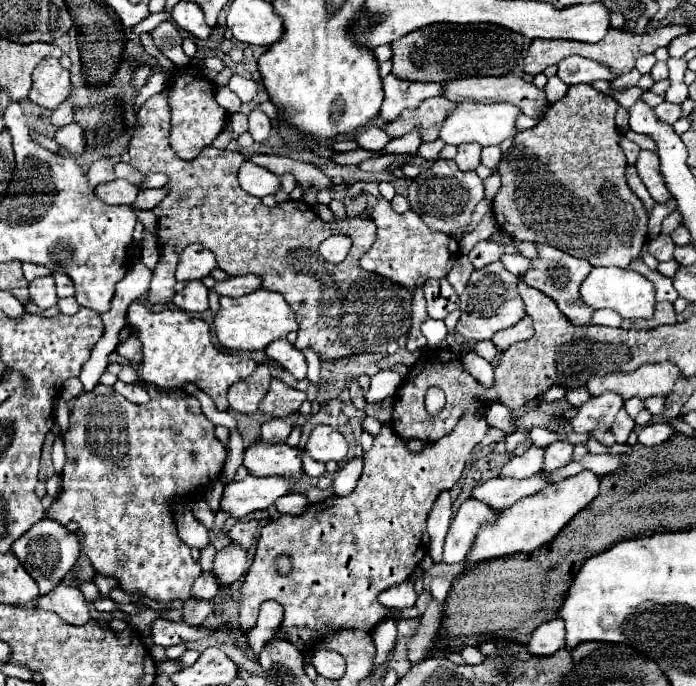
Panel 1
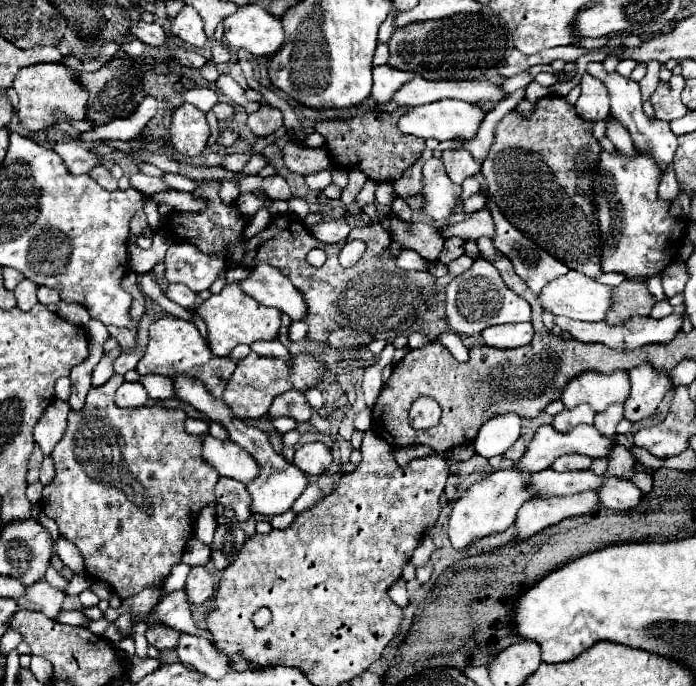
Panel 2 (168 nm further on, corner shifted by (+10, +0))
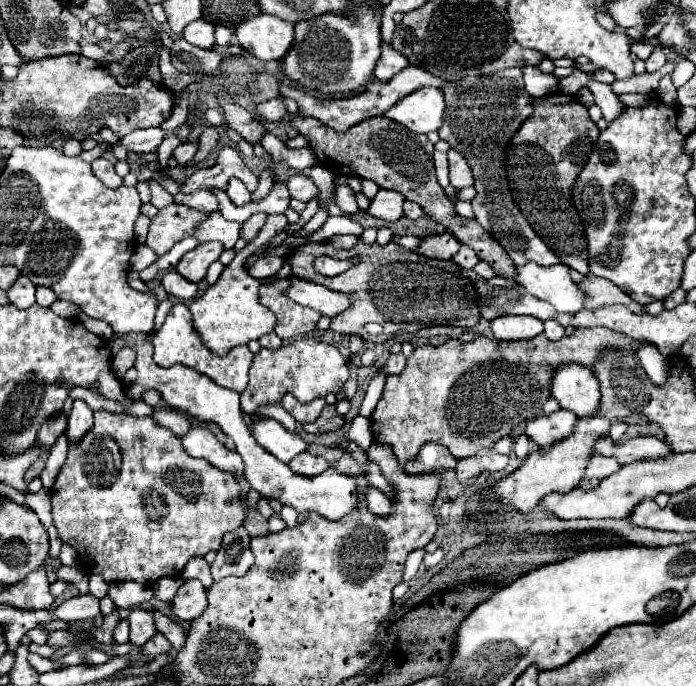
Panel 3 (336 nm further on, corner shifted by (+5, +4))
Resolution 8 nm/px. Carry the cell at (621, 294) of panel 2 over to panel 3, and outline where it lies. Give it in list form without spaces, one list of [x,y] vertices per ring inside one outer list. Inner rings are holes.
[[[587,275],[587,279],[583,283],[579,283],[579,287],[585,293],[591,295],[591,301],[587,303],[589,305],[587,309],[599,309],[599,307],[609,307],[609,305],[615,305],[615,303],[623,303],[623,305],[627,305],[635,313],[645,313],[645,305],[635,303],[635,299],[631,299],[615,283],[603,279],[603,277]]]

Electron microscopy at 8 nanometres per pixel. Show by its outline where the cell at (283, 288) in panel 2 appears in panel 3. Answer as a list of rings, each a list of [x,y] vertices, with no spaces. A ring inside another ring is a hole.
[[[289,277],[289,283],[291,285],[287,287],[285,295],[289,299],[297,301],[299,305],[315,309],[321,315],[335,317],[351,305],[351,301],[345,295],[329,291],[327,287],[321,287],[317,283],[311,283],[311,281],[305,281],[299,277]]]

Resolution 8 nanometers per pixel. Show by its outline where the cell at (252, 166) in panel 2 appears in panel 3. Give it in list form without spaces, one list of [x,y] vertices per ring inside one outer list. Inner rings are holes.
[[[231,177],[227,183],[227,195],[235,205],[245,205],[251,201],[251,193],[243,187],[243,183],[237,177]]]

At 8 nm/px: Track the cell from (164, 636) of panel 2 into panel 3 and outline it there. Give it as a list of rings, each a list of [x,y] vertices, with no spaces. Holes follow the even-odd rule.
[[[155,633],[155,635],[143,645],[143,651],[145,651],[147,655],[153,655],[153,657],[157,657],[157,655],[161,655],[161,653],[167,653],[169,649],[171,649],[171,643],[165,639],[163,633]]]

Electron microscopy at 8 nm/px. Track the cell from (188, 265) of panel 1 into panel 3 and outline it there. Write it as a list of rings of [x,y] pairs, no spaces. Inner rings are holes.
[[[209,241],[209,243],[199,243],[195,249],[185,253],[181,261],[177,263],[177,273],[181,273],[185,279],[191,279],[193,283],[199,283],[207,275],[207,267],[219,259],[223,253],[223,243],[219,241]]]

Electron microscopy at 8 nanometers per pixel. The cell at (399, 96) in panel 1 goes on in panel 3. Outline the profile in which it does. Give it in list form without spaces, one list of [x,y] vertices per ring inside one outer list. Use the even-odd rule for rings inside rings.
[[[383,43],[381,45],[381,59],[375,67],[375,79],[379,79],[381,83],[387,83],[393,75],[397,75],[399,71],[403,71],[403,67],[407,67],[409,61],[399,55],[391,45]]]

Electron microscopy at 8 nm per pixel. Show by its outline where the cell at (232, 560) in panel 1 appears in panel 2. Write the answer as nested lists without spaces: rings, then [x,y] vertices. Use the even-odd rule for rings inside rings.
[[[192,567],[188,577],[186,577],[186,595],[188,595],[188,603],[192,605],[200,605],[206,599],[210,599],[214,595],[214,575],[210,575],[210,571],[206,567]]]

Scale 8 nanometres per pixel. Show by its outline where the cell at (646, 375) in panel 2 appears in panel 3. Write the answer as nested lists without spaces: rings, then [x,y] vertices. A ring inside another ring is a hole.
[[[647,343],[643,349],[639,349],[637,357],[639,357],[639,363],[641,363],[641,367],[645,369],[647,377],[649,377],[655,385],[663,385],[663,383],[667,381],[667,375],[665,375],[663,371],[667,371],[669,365],[667,365],[667,359],[659,353],[659,349],[657,349],[655,345],[649,345],[649,343]]]

